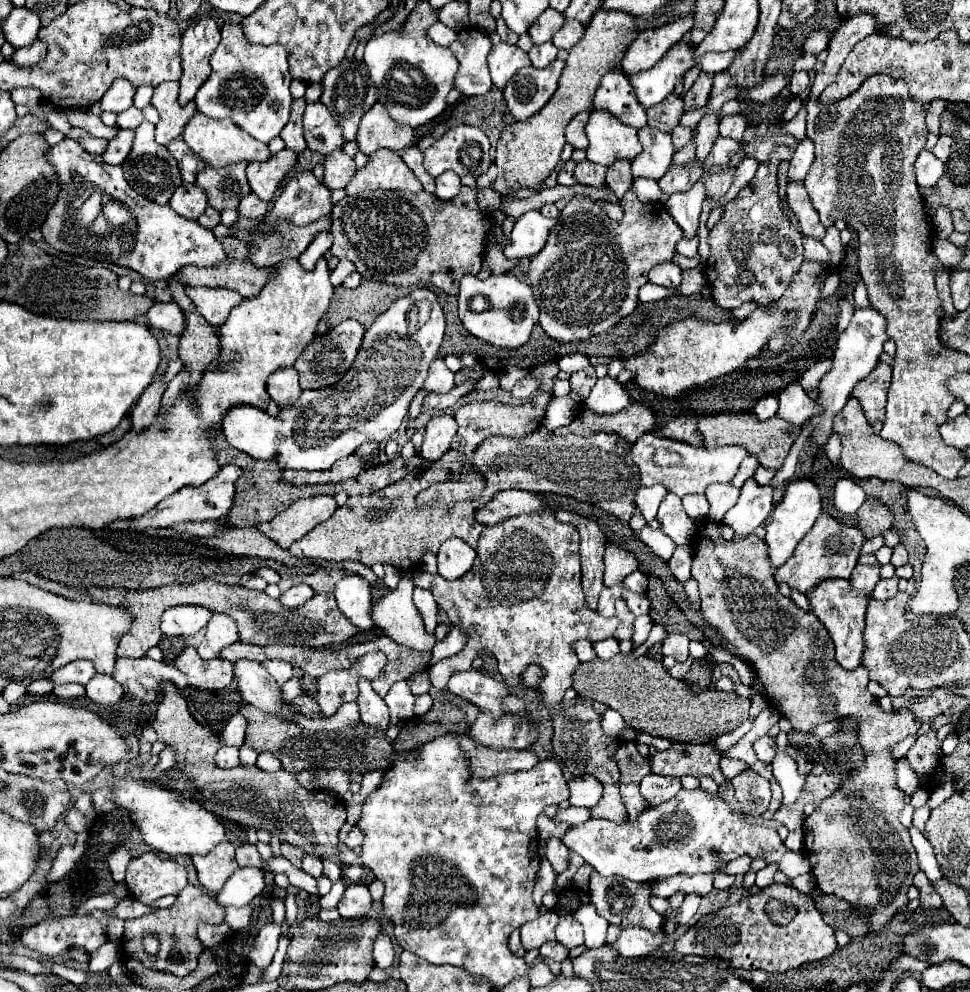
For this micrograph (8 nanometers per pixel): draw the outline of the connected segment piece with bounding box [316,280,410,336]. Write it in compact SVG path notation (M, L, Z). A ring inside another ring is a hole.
M362 280L362 284L354 290L338 286L332 298L342 298L342 302L334 300L330 304L330 308L326 310L326 322L318 324L316 334L322 336L348 318L354 318L364 328L370 328L380 312L386 312L386 308L390 308L394 300L406 296L408 292L410 288L390 286L374 280Z

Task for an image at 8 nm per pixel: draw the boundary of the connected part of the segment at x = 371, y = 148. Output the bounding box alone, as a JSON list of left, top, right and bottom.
[356,102,416,154]

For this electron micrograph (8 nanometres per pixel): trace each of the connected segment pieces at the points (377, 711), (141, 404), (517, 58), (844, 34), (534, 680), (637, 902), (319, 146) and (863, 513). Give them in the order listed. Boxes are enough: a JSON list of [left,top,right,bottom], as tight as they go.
[[358,680,390,730],[132,380,166,432],[488,42,530,88],[826,12,877,64],[524,666,542,688],[590,872,664,932],[304,104,344,156],[856,498,894,540]]

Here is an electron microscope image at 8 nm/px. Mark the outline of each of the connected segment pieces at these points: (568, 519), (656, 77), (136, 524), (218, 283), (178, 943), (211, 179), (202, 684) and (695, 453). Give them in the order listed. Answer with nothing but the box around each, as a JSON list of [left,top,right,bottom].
[[556,510,606,610],[630,42,694,108],[110,464,242,530],[176,260,270,298],[122,884,224,976],[196,162,252,210],[174,646,234,690],[630,432,748,498]]

